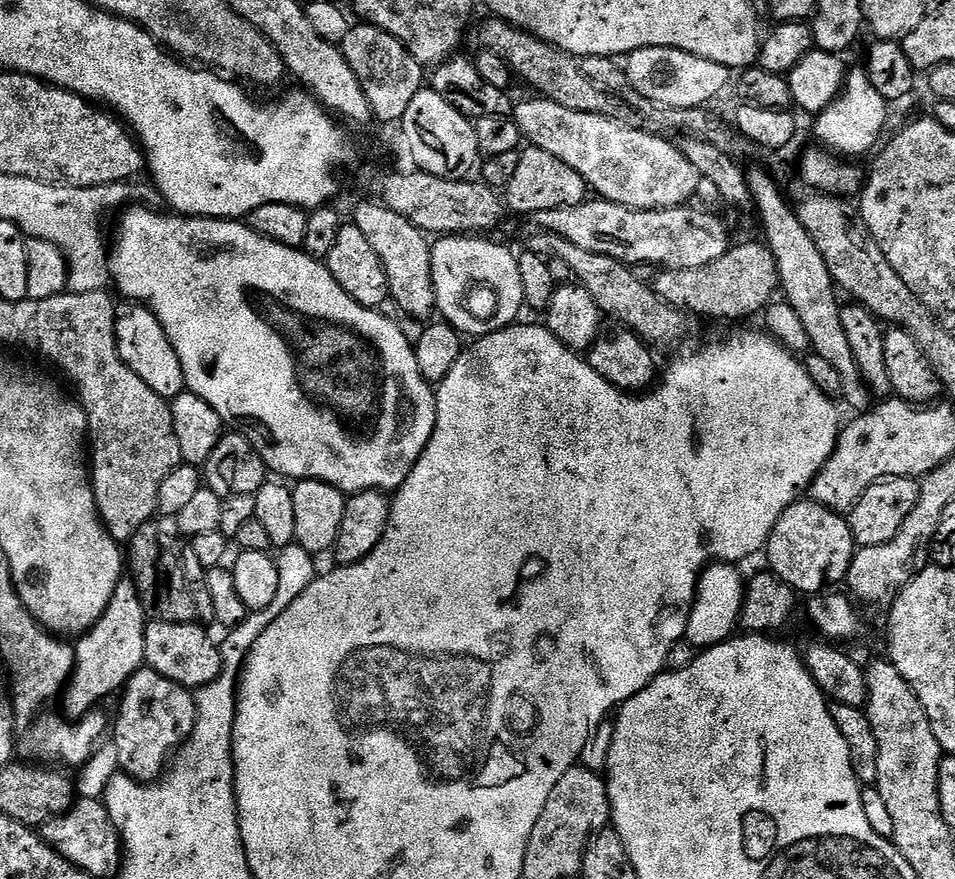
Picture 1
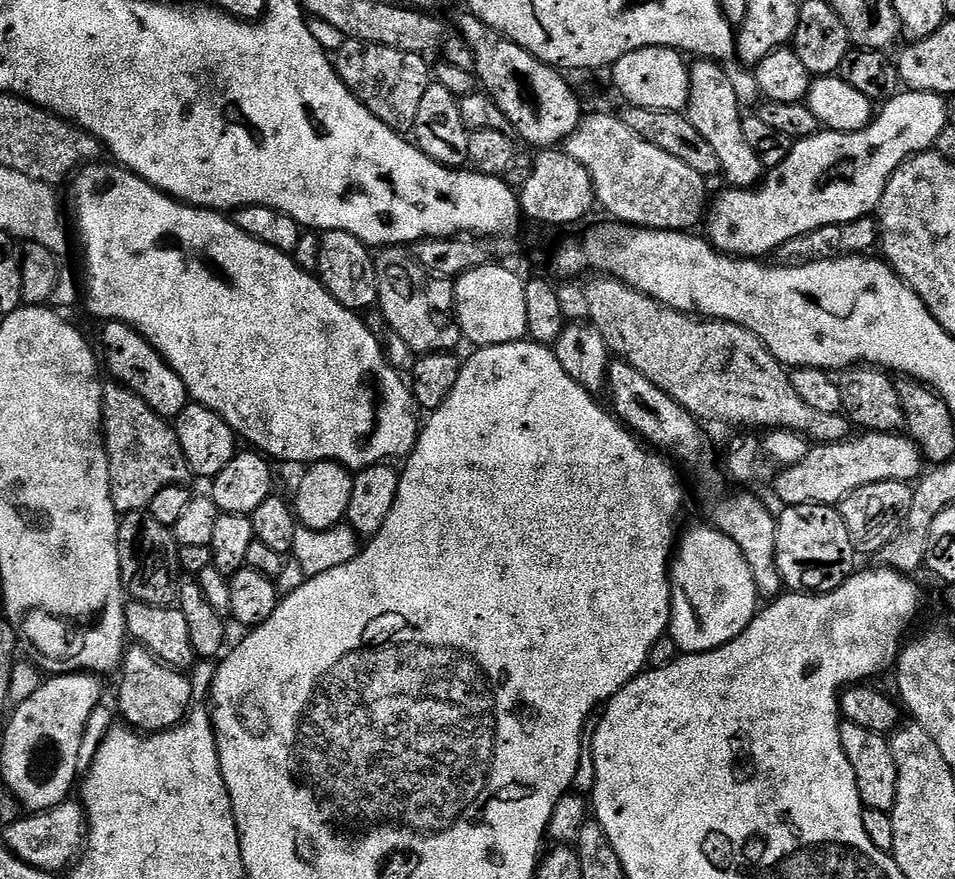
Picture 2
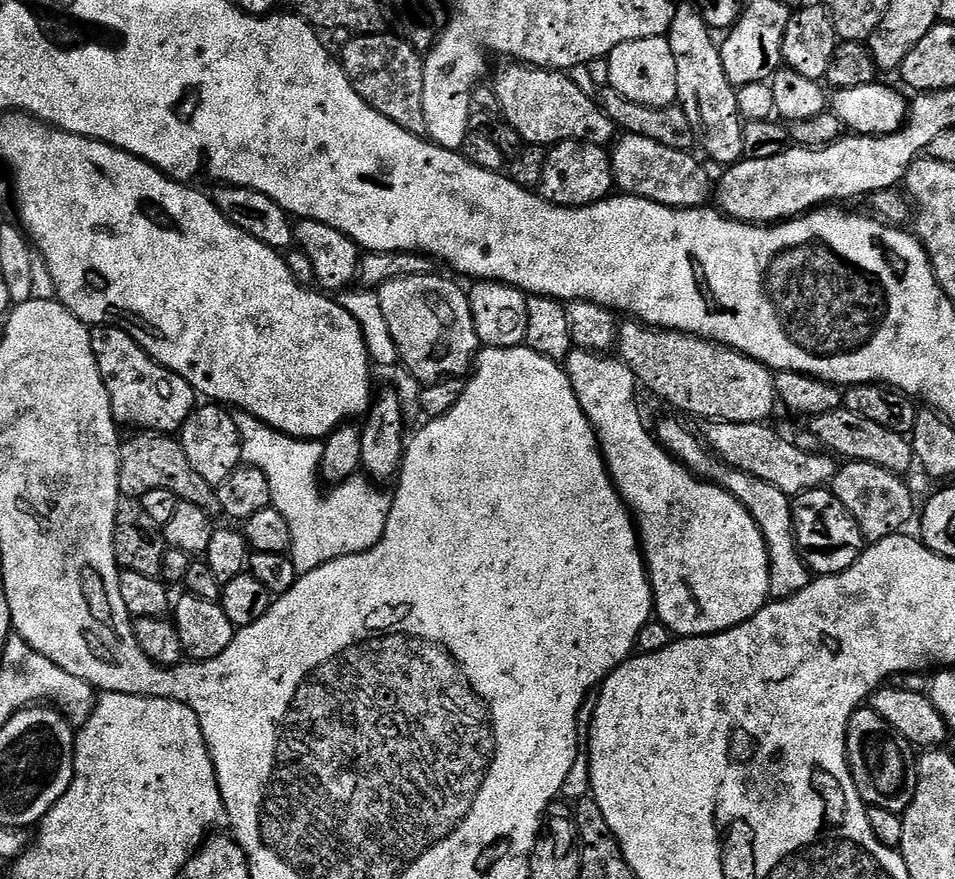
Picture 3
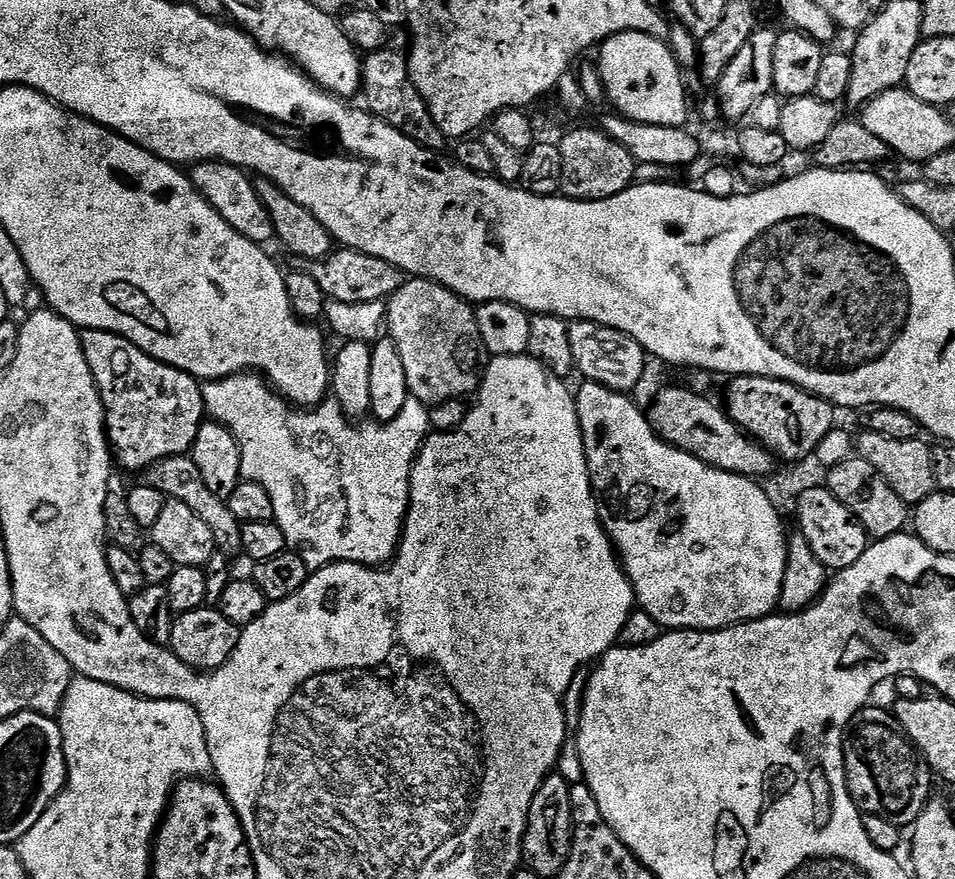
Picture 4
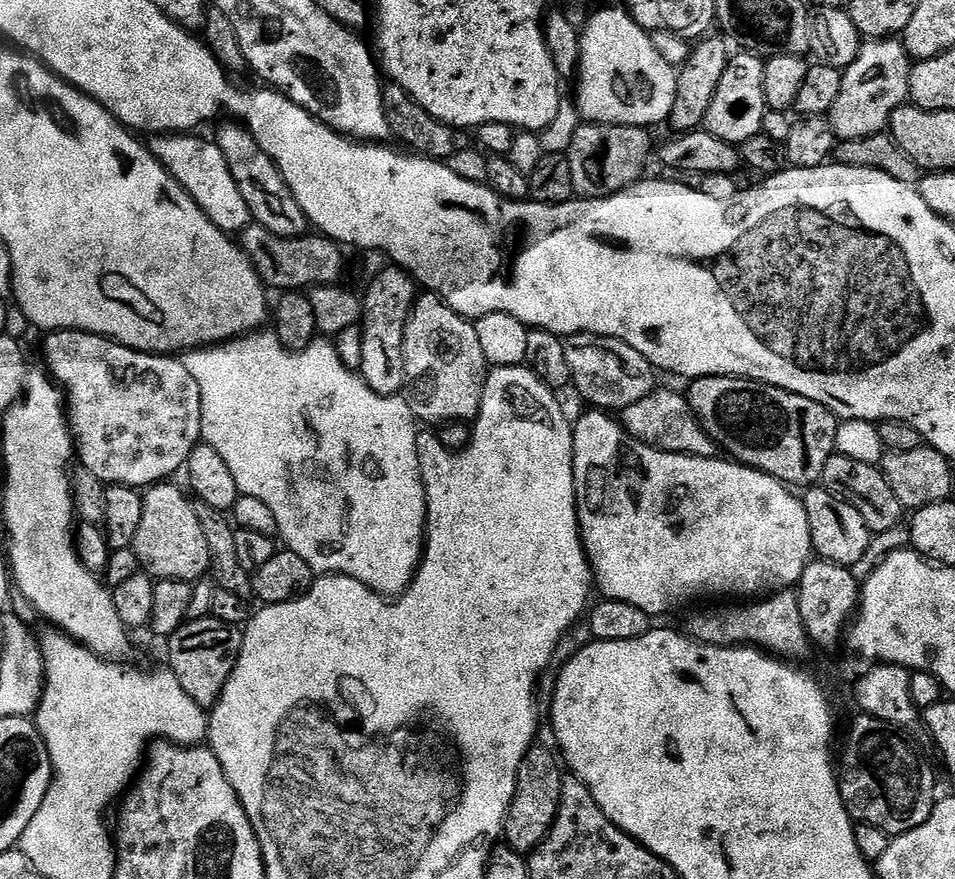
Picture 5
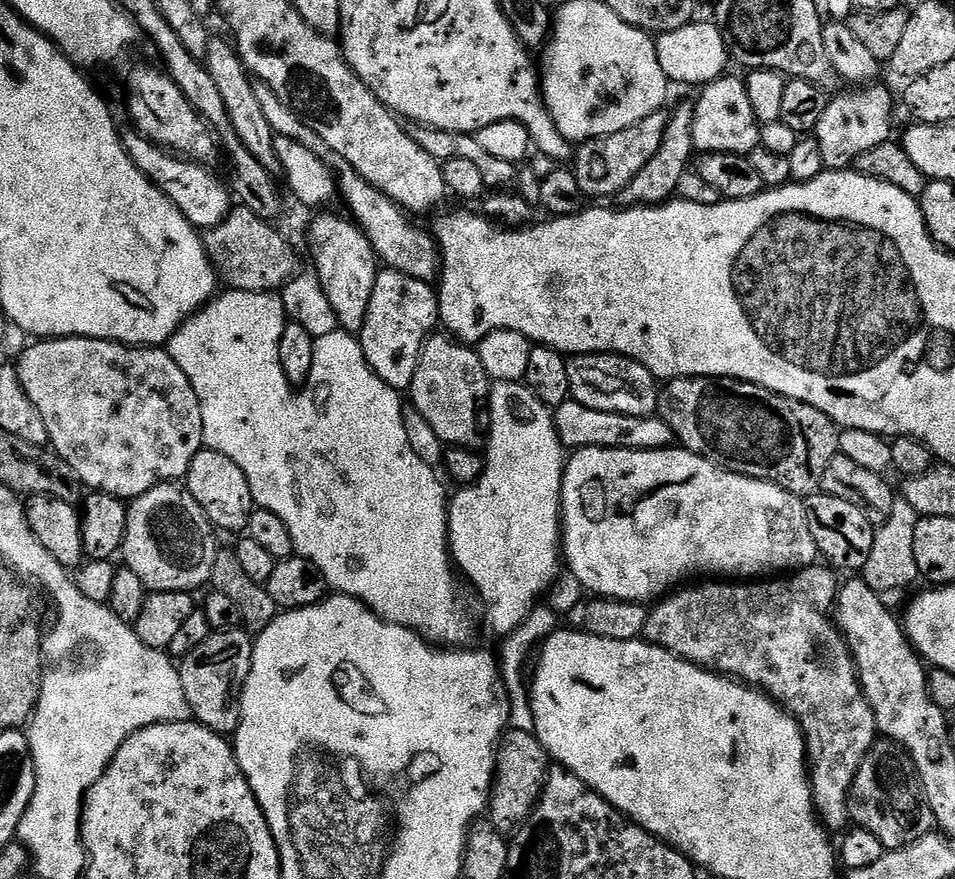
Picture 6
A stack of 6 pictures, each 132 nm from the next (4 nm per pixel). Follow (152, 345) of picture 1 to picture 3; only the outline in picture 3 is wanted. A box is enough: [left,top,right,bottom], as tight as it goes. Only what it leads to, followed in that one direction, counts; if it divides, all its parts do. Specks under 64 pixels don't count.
[91,326,198,434]

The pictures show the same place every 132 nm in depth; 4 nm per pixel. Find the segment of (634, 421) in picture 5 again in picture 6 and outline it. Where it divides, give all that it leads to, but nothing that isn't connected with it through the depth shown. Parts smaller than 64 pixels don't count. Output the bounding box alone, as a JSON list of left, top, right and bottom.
[554,399,674,449]

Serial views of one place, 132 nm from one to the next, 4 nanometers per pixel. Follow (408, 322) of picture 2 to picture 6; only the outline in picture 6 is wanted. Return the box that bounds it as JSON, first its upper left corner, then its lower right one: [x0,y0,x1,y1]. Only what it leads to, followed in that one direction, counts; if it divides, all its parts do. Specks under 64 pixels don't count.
[410,334,490,446]

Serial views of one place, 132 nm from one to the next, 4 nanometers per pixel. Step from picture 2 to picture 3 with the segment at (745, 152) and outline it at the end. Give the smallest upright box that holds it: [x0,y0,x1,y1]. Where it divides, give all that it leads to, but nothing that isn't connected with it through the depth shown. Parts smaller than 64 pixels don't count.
[666,4,745,166]

